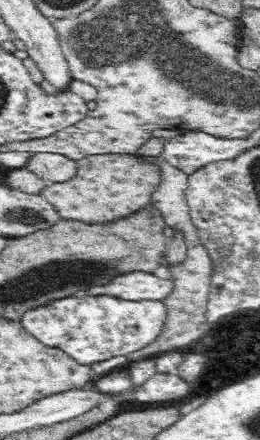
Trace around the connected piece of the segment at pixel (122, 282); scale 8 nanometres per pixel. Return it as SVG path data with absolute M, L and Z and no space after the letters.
M130 271L111 276L106 283L90 287L79 295L112 296L126 301L163 300L170 291L172 291L172 280L158 278L150 272Z

